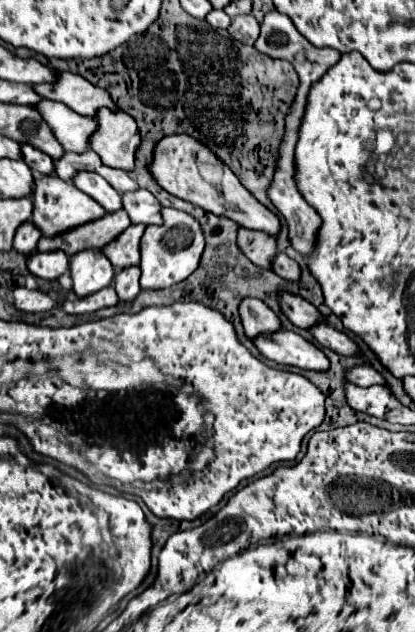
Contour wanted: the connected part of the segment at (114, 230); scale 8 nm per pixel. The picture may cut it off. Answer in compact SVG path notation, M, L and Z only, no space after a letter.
M125 210L105 212L103 218L71 228L71 232L63 232L63 236L41 236L39 250L47 252L59 248L71 256L85 248L103 248L107 242L115 240L127 228L127 224L131 224L131 220Z

